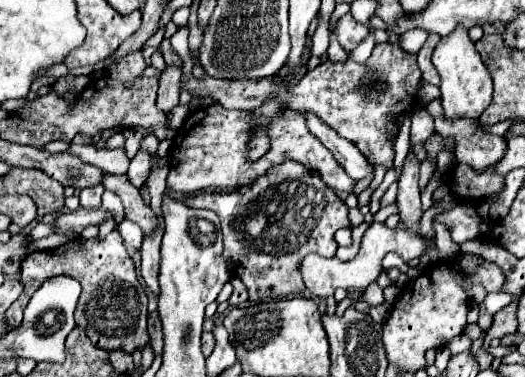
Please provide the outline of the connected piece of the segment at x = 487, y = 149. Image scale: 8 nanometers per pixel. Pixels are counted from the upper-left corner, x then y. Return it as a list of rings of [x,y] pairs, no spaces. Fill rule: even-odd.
[[[435,98],[431,100],[425,110],[433,116],[435,120],[435,134],[439,136],[451,136],[455,140],[455,158],[457,162],[469,164],[475,170],[487,168],[487,164],[495,164],[503,158],[507,144],[503,136],[489,134],[483,130],[479,120],[455,120],[449,122],[443,116],[441,100]]]

